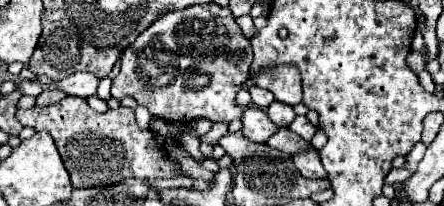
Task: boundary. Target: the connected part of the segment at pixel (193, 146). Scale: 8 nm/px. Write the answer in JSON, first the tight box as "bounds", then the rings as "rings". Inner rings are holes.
{"bounds":[177,134,205,162],"rings":[[[181,134],[181,136],[177,136],[177,140],[179,140],[179,142],[183,142],[183,148],[187,148],[187,150],[193,154],[193,158],[195,158],[195,160],[199,160],[199,162],[201,162],[201,160],[205,160],[205,156],[203,156],[203,154],[201,154],[201,150],[199,150],[199,144],[201,144],[201,142],[199,142],[195,136]]]}

